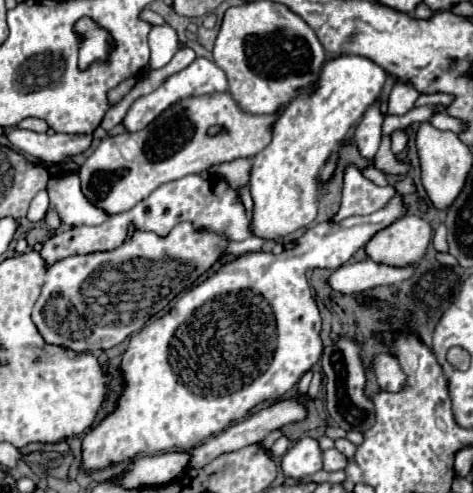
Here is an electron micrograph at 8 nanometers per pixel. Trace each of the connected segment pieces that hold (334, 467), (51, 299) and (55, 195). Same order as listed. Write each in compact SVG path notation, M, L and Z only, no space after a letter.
M331 448L323 453L323 469L325 471L341 471L347 465L347 457L339 453L337 449Z
M179 223L167 239L135 231L123 247L109 253L73 255L47 271L41 295L33 307L33 323L45 343L77 353L111 349L139 331L147 317L159 313L179 291L193 285L221 255L227 239L195 231L191 223Z
M77 173L51 175L45 191L49 193L49 209L57 211L61 223L69 227L99 225L107 219L103 211L99 211L97 207L91 207L91 203L83 199Z

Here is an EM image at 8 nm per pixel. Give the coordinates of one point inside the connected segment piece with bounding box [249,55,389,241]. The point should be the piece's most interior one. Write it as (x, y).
(282, 183)

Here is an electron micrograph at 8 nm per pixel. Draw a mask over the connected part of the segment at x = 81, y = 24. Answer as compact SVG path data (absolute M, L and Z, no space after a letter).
M81 17L73 25L73 33L79 37L79 69L89 69L91 63L107 61L111 53L111 37L91 17Z

